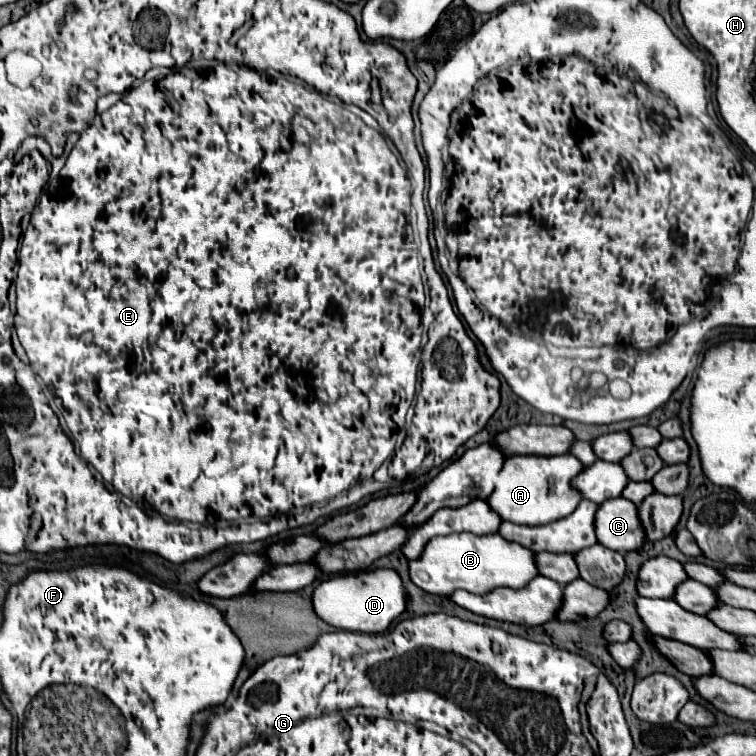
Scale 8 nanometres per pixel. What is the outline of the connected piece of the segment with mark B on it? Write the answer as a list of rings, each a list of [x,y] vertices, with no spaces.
[[[448,534],[442,538],[432,538],[426,544],[426,550],[418,560],[410,562],[410,578],[416,586],[426,592],[450,596],[454,590],[468,590],[472,594],[486,594],[486,590],[494,590],[500,586],[508,588],[524,588],[532,578],[536,578],[538,564],[536,554],[526,548],[518,546],[518,542],[510,542],[500,534]]]

